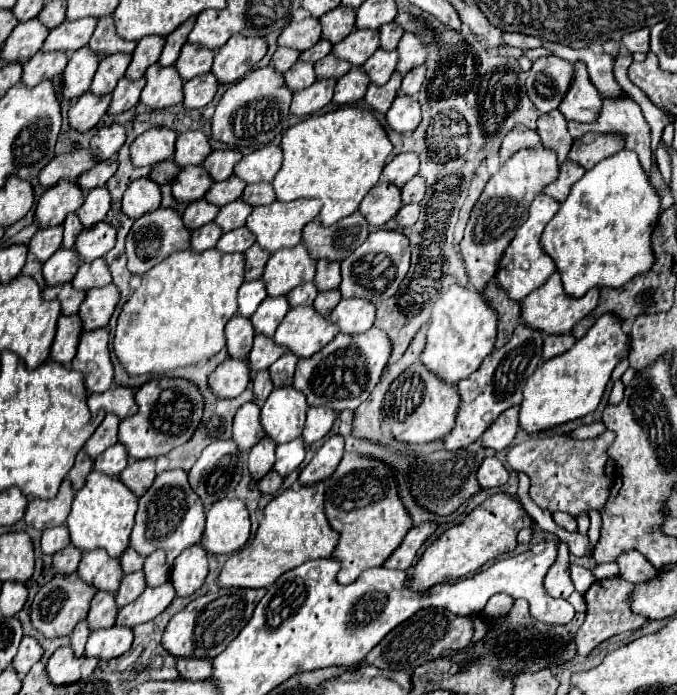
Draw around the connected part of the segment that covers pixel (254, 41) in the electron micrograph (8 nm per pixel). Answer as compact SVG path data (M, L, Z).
M234 34L222 48L218 48L212 74L216 74L220 84L232 84L252 70L264 58L266 50L266 38Z

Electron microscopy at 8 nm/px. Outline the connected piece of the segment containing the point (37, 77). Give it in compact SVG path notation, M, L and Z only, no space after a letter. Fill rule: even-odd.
M36 52L26 64L22 72L22 82L30 88L34 88L38 82L48 80L58 76L68 64L68 54L66 52Z

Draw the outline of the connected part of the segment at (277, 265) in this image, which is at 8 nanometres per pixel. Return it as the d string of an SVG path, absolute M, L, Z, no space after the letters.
M300 242L298 246L292 246L292 248L282 248L278 252L274 252L266 264L266 270L264 270L264 276L262 280L266 282L266 290L268 290L268 296L284 296L288 294L292 288L296 288L298 284L302 282L310 282L316 274L316 260L312 260L308 248L304 242Z

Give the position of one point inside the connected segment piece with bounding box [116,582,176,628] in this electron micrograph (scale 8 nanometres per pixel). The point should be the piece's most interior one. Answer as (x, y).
(152, 601)

